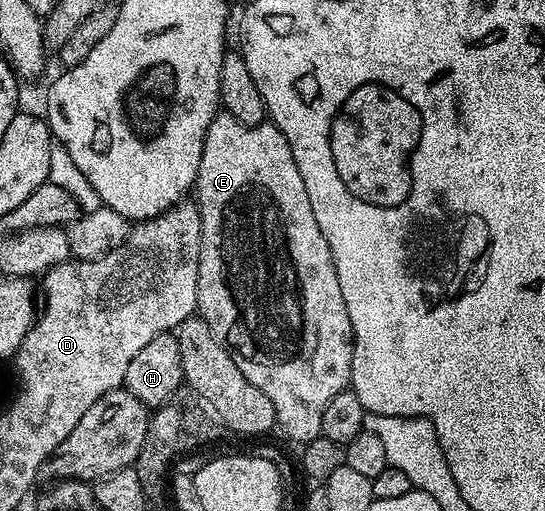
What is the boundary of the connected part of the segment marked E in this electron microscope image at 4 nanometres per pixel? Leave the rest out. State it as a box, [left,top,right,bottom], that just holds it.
[195,111,353,443]

